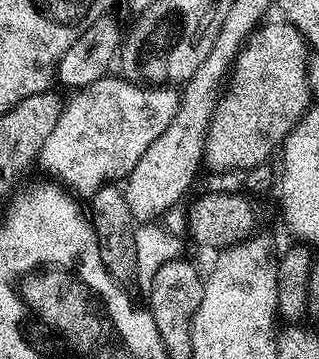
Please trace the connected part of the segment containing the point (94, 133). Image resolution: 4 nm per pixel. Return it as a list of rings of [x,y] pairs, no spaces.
[[[105,77],[94,81],[94,85],[79,88],[73,94],[76,96],[65,102],[58,125],[54,125],[50,137],[46,137],[46,145],[42,145],[40,150],[38,163],[44,166],[45,173],[65,183],[69,192],[77,191],[85,197],[91,197],[107,181],[127,180],[142,153],[146,153],[146,149],[150,149],[150,145],[162,137],[162,129],[166,129],[166,125],[174,121],[174,113],[178,113],[180,91],[175,86],[141,85],[124,77],[112,78]]]

